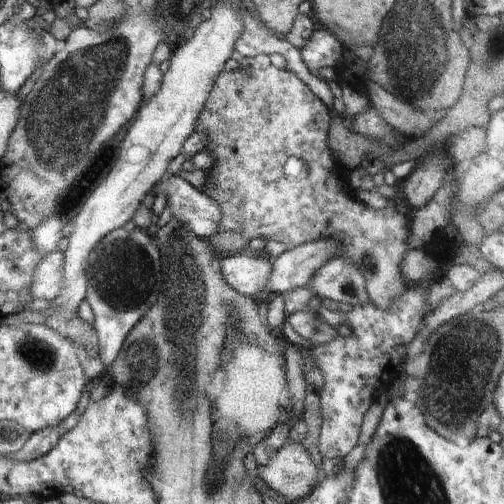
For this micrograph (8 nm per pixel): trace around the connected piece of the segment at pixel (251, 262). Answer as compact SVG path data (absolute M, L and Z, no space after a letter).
M249 253L221 258L220 274L232 291L257 301L268 284L272 258Z

